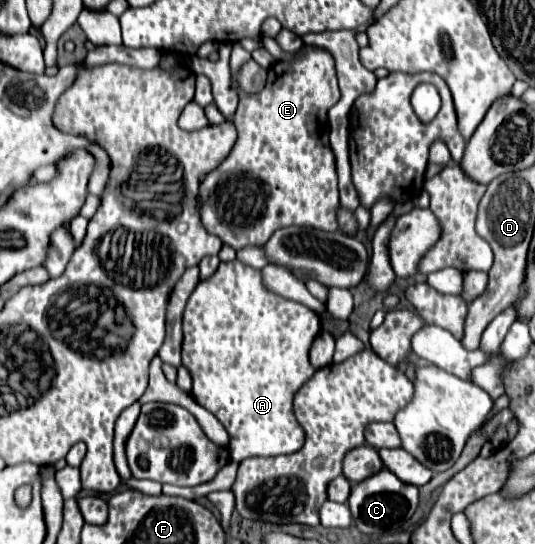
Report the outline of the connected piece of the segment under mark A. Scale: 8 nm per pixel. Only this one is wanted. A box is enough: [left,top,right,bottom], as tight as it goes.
[182,259,320,463]

